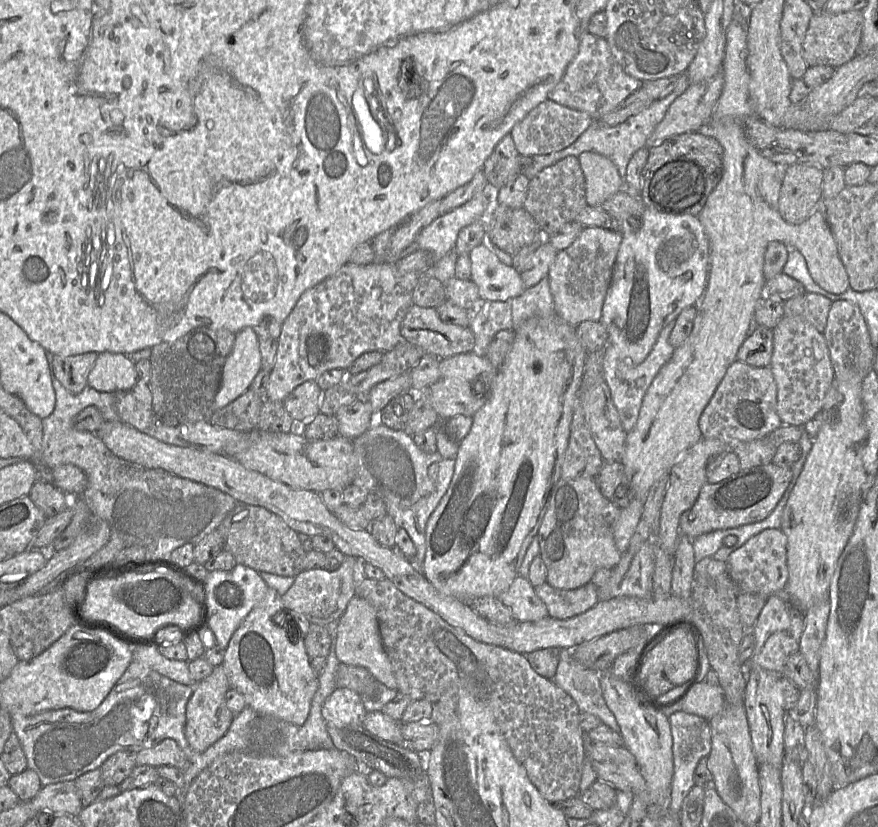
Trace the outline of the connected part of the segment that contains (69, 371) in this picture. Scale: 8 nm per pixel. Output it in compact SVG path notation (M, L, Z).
M99 353L53 356L53 368L57 379L72 394L79 394L88 386L88 376Z

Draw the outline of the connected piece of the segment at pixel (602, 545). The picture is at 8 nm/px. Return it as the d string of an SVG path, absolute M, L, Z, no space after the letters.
M560 477L551 489L536 534L549 585L559 589L576 589L590 583L598 569L617 566L622 554L615 544L614 525L620 510L601 493L595 477Z

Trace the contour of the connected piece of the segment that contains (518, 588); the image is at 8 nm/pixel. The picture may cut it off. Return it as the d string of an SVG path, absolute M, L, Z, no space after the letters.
M517 576L499 600L509 607L516 620L521 622L536 621L548 617L548 609L536 594L529 579Z

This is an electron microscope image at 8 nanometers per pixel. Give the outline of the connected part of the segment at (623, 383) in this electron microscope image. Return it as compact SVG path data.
M670 323L661 330L650 353L640 364L626 363L617 348L609 342L604 348L604 379L609 387L612 401L619 413L622 426L627 433L634 429L637 423L647 389L661 368L671 359L675 352L675 348L669 343L669 335L673 325L674 323Z

